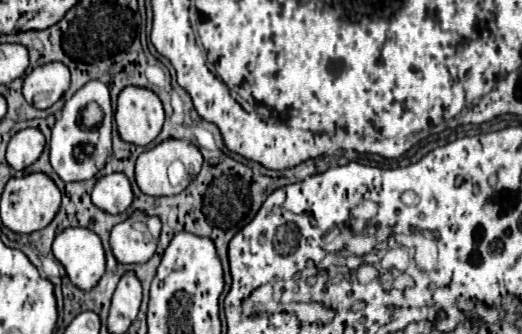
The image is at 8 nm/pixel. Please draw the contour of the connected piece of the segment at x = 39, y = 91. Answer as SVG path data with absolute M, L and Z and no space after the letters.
M52 62L34 68L22 84L22 94L28 104L44 110L52 106L70 86L70 72L64 64Z

